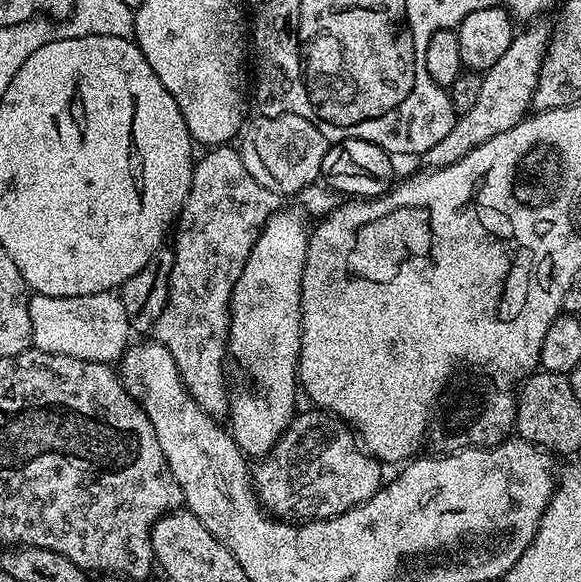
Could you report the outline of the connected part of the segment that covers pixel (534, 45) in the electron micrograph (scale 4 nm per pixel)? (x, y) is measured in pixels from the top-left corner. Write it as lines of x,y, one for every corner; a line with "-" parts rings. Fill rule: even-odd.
532,22
523,27
526,29
522,32
517,31
510,42
510,50
506,50
506,54
502,54
502,58
498,58
494,66
482,73
482,91
474,107
459,113
450,134
446,134
442,142
430,146
430,150
424,152
422,160
423,163
428,163
429,169
445,168
466,158
470,150
482,146
482,142
494,138
494,134
506,134
510,126
518,126
518,122
522,122
524,117
529,115
534,90
538,86
538,74
542,70
550,39
549,25
547,28
540,23
544,22

